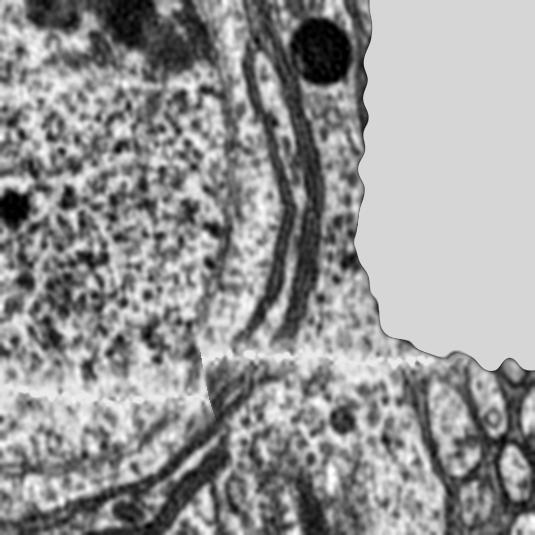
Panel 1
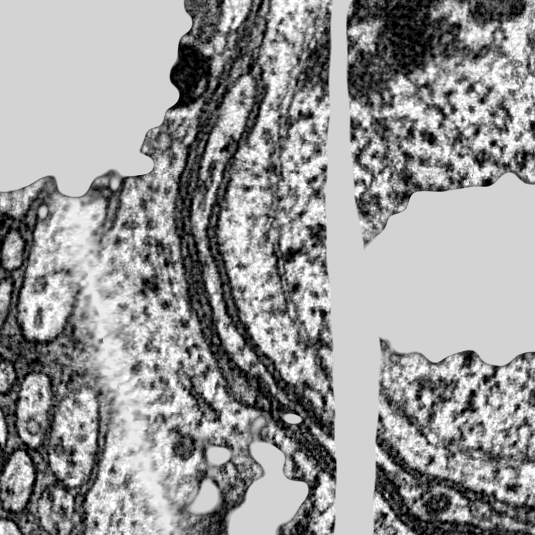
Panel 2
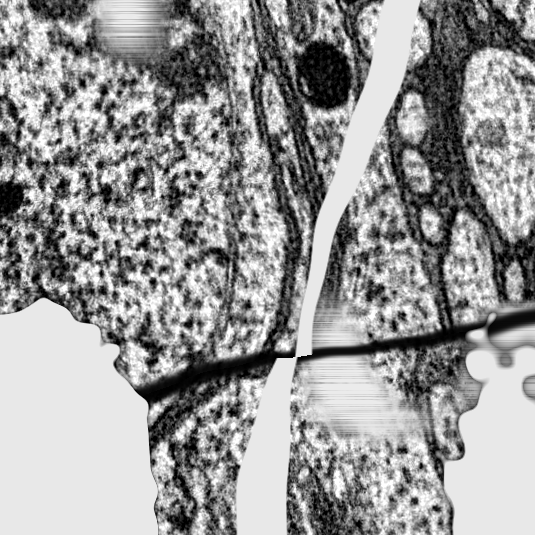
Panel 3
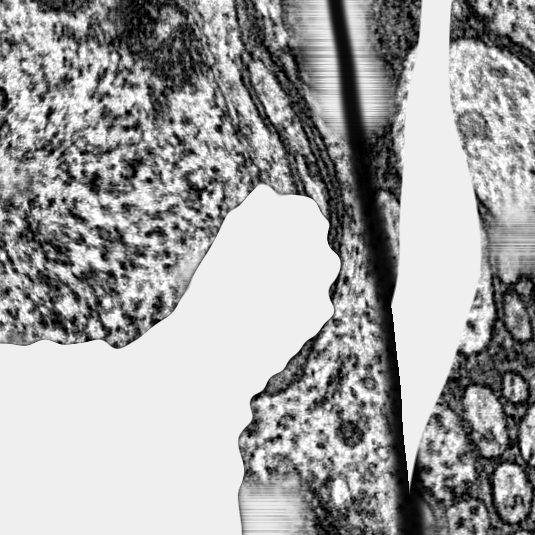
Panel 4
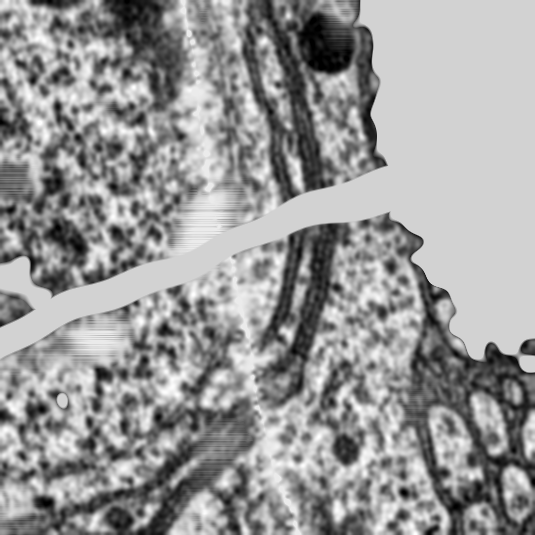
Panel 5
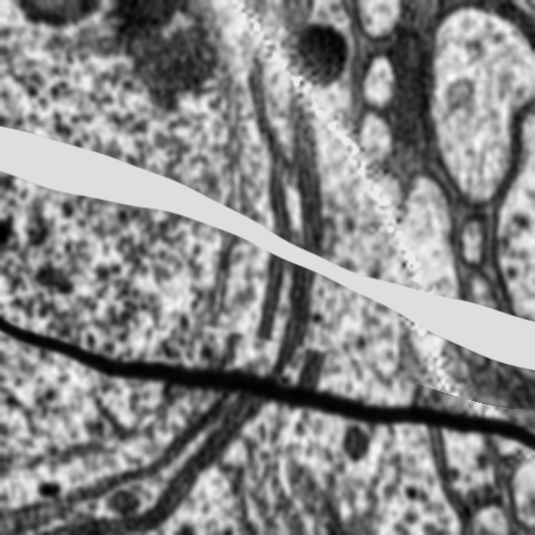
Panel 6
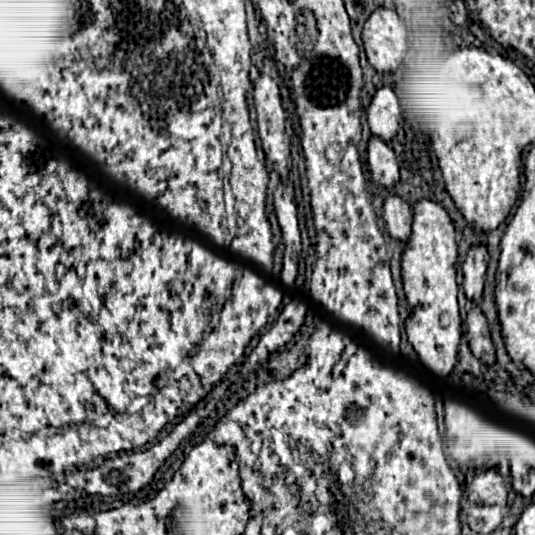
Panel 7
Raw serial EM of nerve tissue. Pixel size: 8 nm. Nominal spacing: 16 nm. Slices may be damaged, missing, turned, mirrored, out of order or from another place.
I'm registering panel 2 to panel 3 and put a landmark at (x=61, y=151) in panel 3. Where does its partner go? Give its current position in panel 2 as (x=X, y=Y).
(x=491, y=152)

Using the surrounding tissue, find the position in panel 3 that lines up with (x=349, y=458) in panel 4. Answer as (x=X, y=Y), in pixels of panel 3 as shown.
(x=345, y=449)

